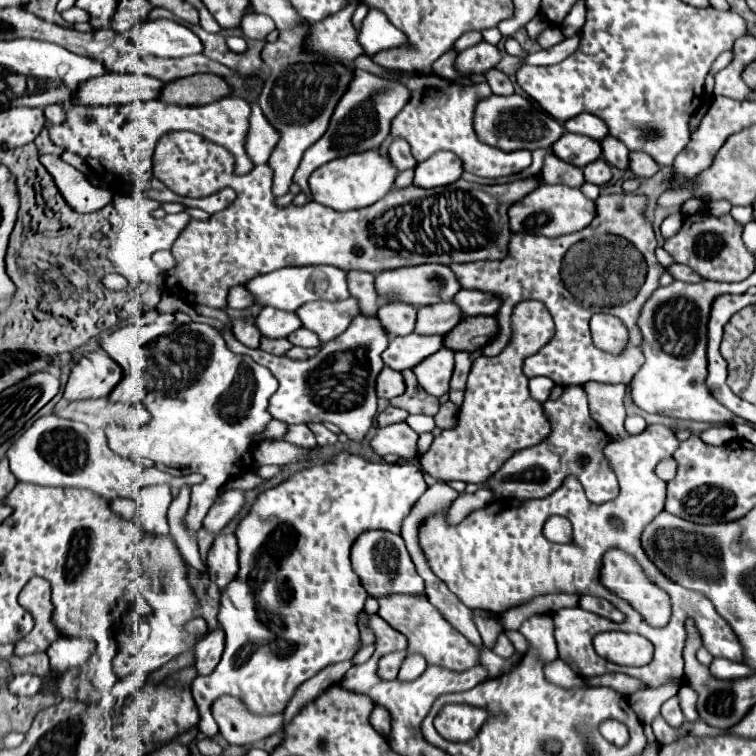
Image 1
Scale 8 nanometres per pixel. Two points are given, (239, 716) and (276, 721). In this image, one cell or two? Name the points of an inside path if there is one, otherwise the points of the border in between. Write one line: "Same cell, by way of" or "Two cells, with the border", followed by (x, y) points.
Same cell, by way of (258, 726)

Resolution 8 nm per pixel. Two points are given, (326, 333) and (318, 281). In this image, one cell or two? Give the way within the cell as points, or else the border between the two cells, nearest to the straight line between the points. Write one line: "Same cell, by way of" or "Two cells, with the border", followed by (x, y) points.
Two cells, with the border (296, 311), (307, 301), (327, 300), (337, 302), (338, 300), (345, 300), (351, 295)

